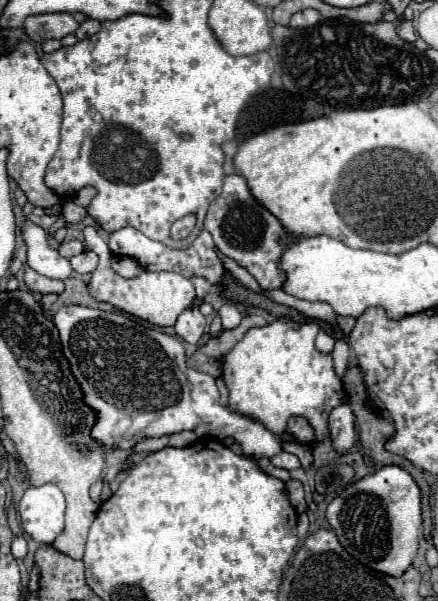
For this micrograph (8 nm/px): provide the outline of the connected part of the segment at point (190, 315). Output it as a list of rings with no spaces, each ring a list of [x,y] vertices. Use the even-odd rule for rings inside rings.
[[[196,306],[186,308],[186,310],[178,316],[178,320],[176,320],[176,324],[174,324],[174,330],[176,330],[176,334],[180,334],[180,338],[184,338],[186,342],[196,344],[196,342],[200,340],[200,336],[204,334],[204,330],[206,330],[206,318],[200,314],[200,310],[198,310]]]

